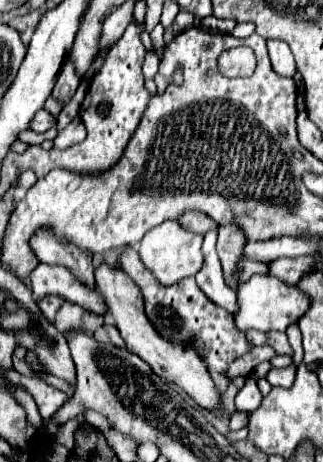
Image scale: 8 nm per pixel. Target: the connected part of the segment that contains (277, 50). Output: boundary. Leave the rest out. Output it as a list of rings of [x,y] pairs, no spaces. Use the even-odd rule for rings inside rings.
[[[267,40],[267,48],[269,48],[269,58],[271,58],[271,64],[273,64],[273,70],[279,74],[279,76],[293,76],[295,74],[295,60],[293,60],[293,54],[287,46],[287,42],[281,42],[281,40]]]

